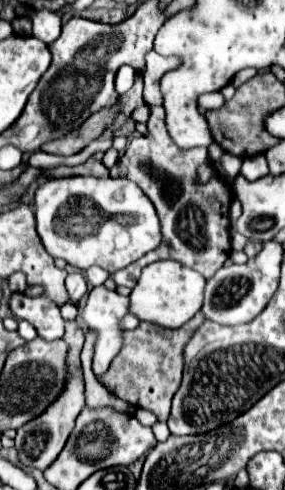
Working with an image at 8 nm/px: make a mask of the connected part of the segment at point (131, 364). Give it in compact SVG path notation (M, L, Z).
M197 313L191 321L187 321L179 329L165 329L149 323L139 323L133 331L125 331L121 351L115 355L109 371L101 377L101 385L105 385L113 395L127 401L133 407L147 409L157 415L159 421L167 421L171 399L181 383L181 371L183 371L183 347L185 341L193 335L193 329L197 329L205 319L201 313Z

